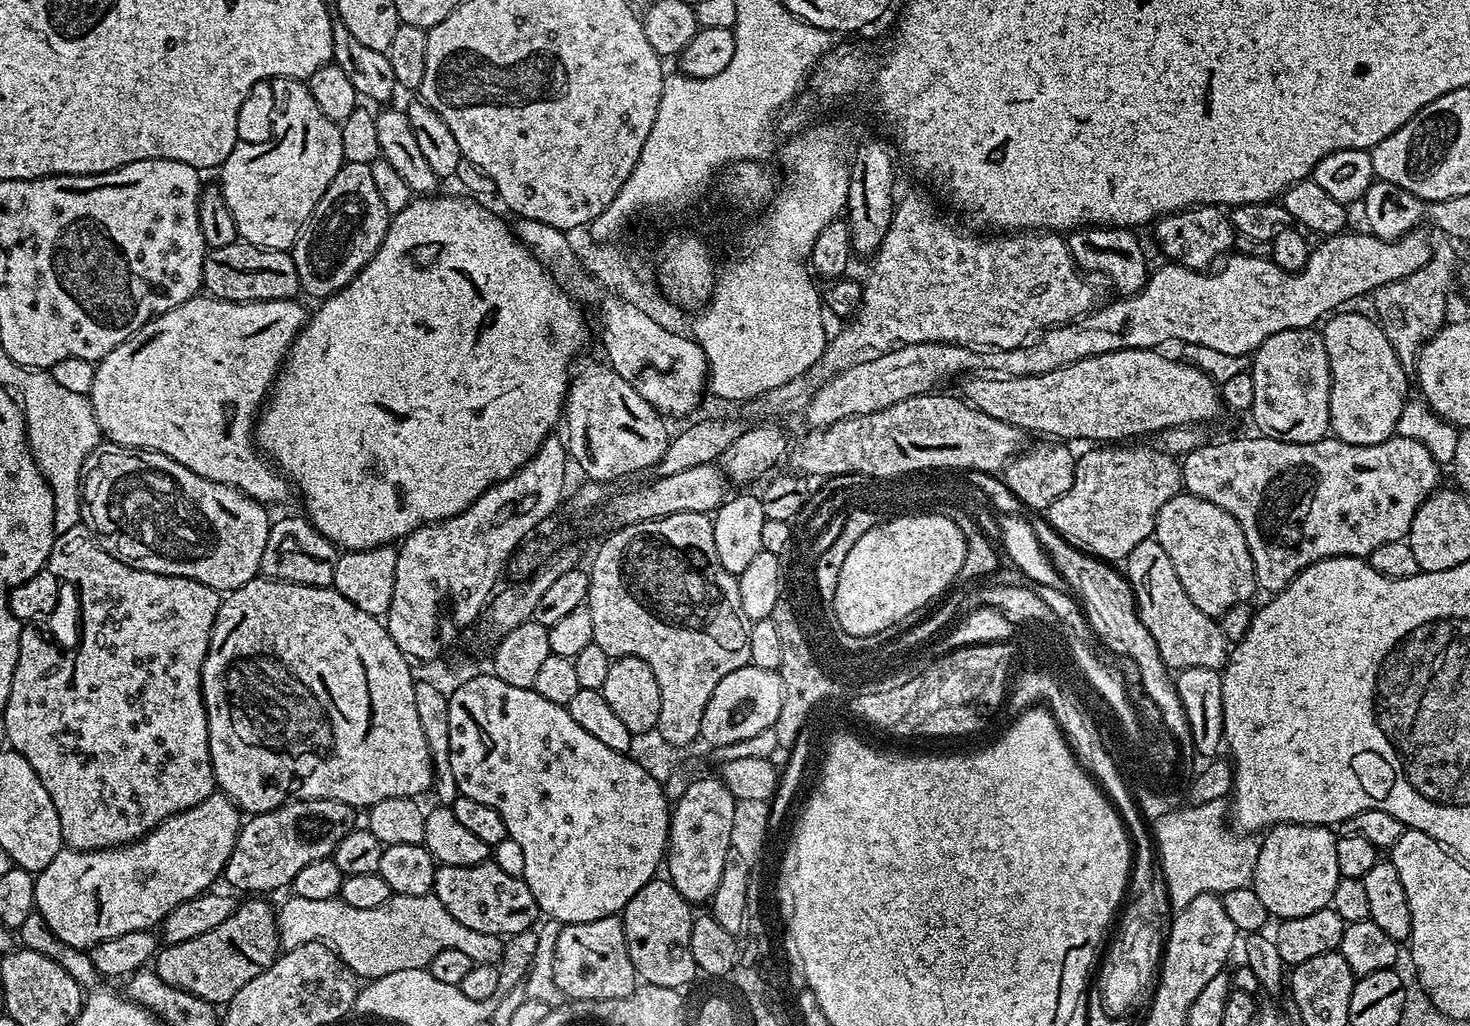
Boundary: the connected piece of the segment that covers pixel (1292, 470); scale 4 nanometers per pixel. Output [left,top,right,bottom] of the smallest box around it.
[1182,434,1441,594]

